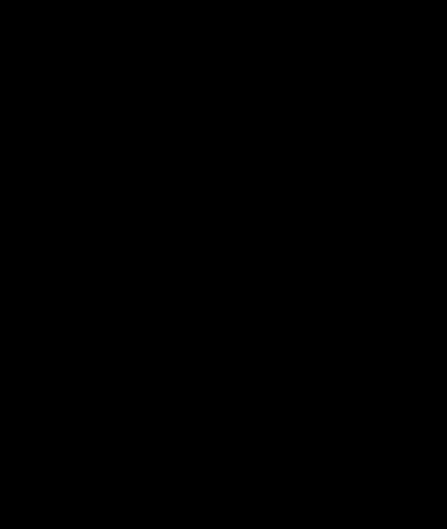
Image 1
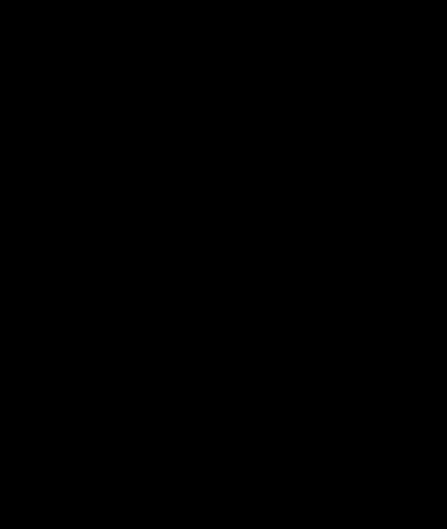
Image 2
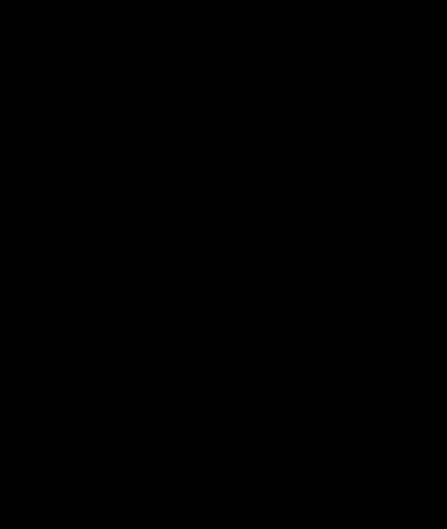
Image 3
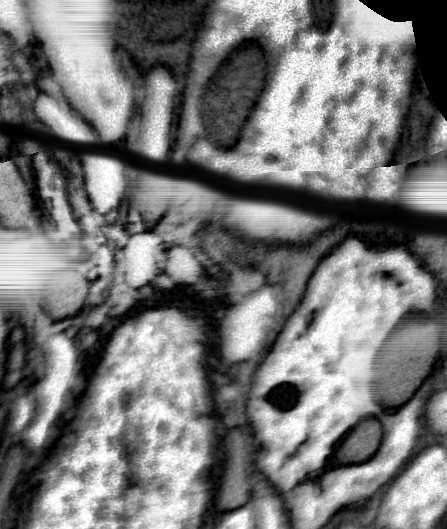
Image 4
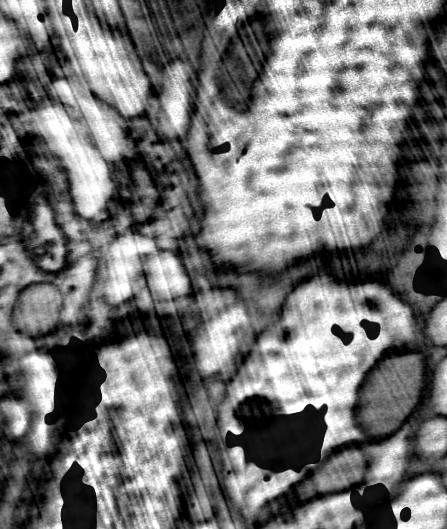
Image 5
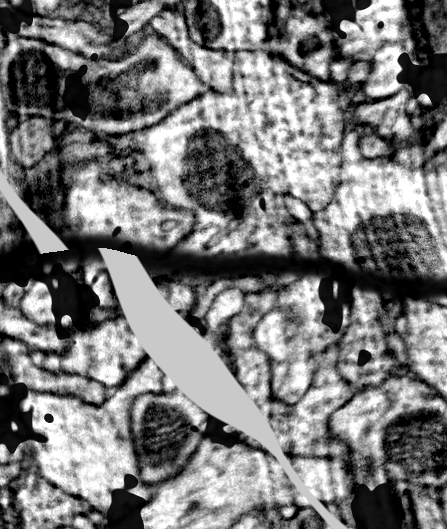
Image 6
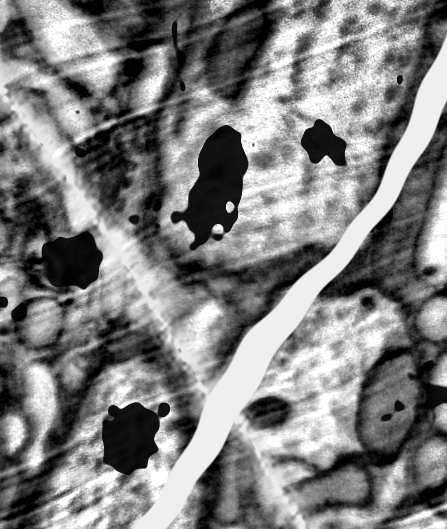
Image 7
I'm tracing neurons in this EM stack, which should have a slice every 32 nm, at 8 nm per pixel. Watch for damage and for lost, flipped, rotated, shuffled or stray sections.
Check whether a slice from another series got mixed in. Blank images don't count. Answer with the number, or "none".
6

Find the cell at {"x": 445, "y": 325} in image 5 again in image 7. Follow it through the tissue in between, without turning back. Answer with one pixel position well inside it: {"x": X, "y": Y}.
{"x": 444, "y": 316}

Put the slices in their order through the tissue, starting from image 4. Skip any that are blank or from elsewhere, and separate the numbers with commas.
4, 5, 7

